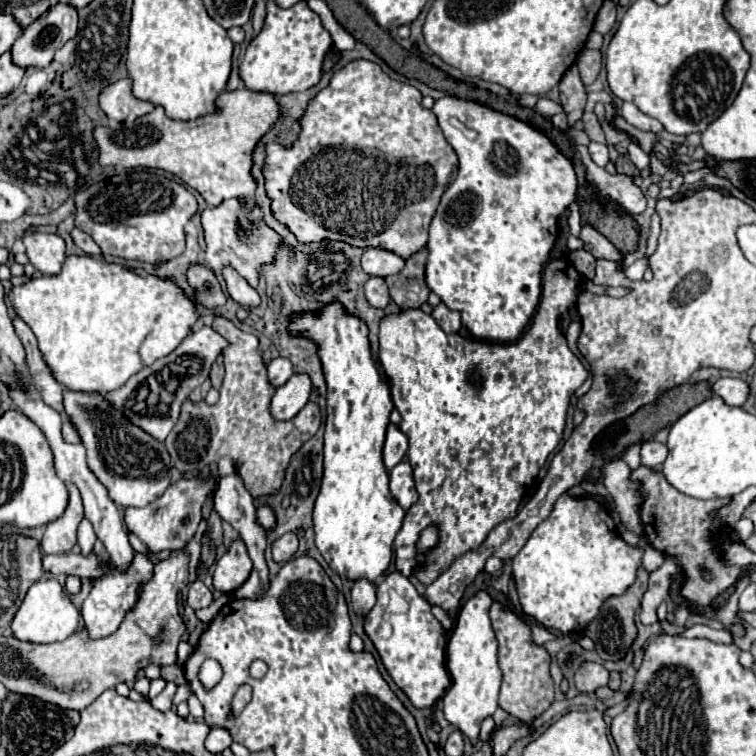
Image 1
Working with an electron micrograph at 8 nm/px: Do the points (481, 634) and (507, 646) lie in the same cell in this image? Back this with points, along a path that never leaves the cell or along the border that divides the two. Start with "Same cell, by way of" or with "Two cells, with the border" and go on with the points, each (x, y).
Two cells, with the border (492, 605), (490, 612), (491, 624), (493, 624), (493, 630), (498, 642), (497, 658), (502, 672), (499, 706)

